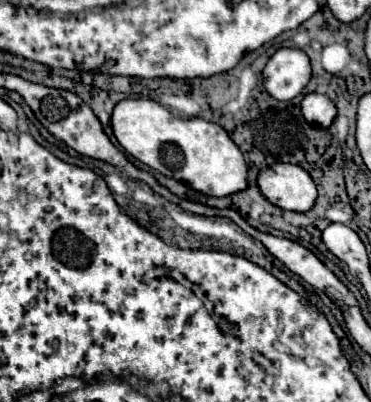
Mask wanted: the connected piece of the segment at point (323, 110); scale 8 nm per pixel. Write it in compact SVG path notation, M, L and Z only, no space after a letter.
M312 92L302 98L302 114L310 124L328 128L336 116L336 106L328 96Z

